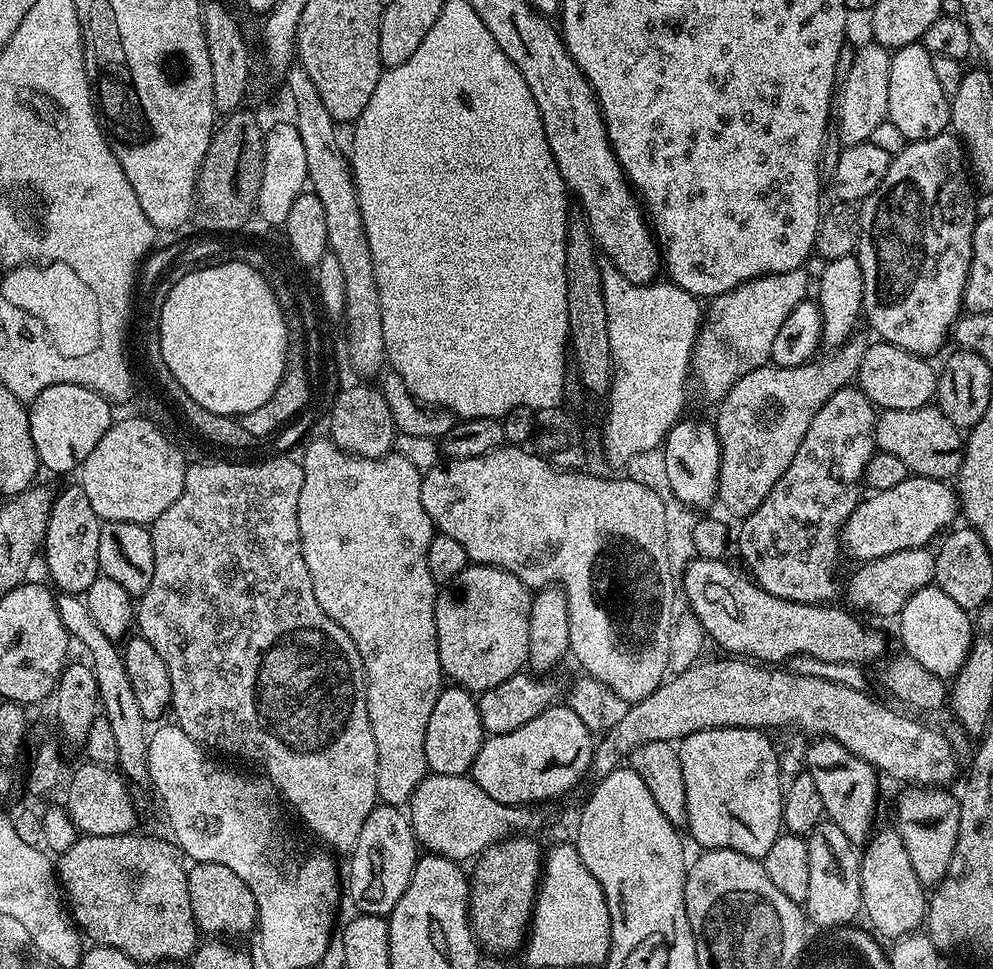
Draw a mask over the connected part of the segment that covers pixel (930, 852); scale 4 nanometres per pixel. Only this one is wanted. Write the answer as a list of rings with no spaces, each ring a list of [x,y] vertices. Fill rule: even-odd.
[[[908,786],[896,800],[896,821],[894,827],[906,846],[910,866],[918,874],[918,882],[925,889],[935,889],[936,885],[950,870],[950,858],[954,858],[954,842],[958,842],[958,818],[960,802],[948,793],[944,786]]]

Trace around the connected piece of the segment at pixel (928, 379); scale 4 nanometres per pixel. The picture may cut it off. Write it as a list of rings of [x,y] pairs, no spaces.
[[[887,342],[869,343],[866,356],[855,378],[862,394],[870,398],[870,402],[877,409],[890,410],[918,410],[929,407],[936,399],[937,369],[932,369],[931,359],[916,356],[912,352],[902,350],[898,346]]]

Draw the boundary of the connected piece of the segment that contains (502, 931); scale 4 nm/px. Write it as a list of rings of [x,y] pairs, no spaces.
[[[513,834],[499,844],[492,845],[480,853],[475,861],[476,869],[470,872],[470,891],[468,894],[468,919],[472,922],[472,933],[485,953],[512,952],[527,941],[532,922],[532,908],[536,904],[536,892],[540,889],[542,875],[542,848],[535,844],[528,834]]]

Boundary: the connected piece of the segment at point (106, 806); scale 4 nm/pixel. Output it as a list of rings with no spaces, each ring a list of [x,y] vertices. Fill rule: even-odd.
[[[89,762],[82,763],[80,769],[72,776],[68,784],[68,802],[66,809],[74,826],[80,834],[86,836],[126,836],[133,831],[136,824],[136,804],[132,801],[133,789],[129,781],[115,767],[104,767]]]

